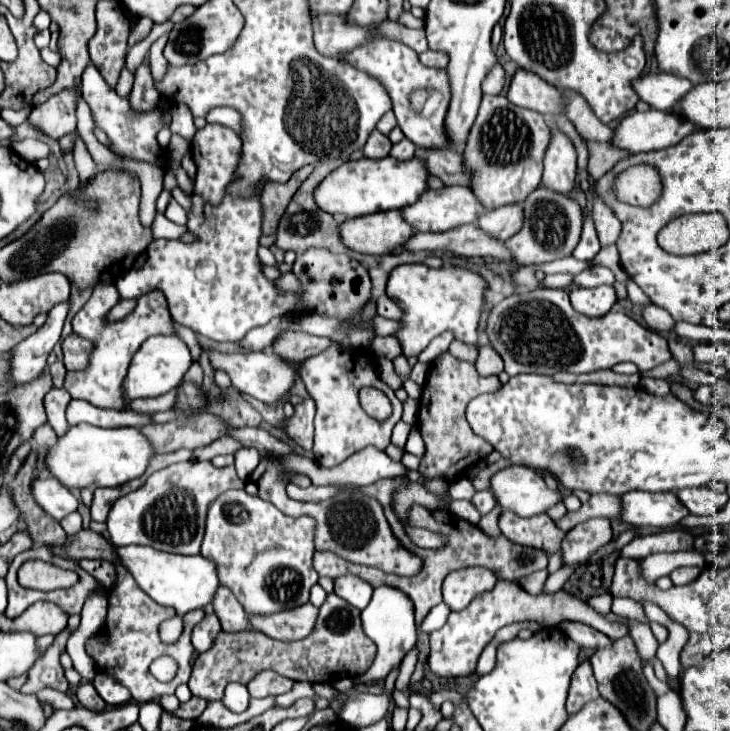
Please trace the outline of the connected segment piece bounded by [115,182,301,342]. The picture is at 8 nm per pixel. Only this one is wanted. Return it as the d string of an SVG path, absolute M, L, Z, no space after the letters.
M265 182L257 184L247 196L233 196L227 192L217 206L191 194L187 224L189 232L197 236L197 242L183 244L181 240L155 240L151 248L147 248L149 258L145 266L117 278L115 286L119 296L139 298L145 292L161 290L173 320L219 342L237 342L251 328L267 324L273 318L297 316L301 310L299 296L295 292L283 292L267 280L257 256L263 234L263 186Z

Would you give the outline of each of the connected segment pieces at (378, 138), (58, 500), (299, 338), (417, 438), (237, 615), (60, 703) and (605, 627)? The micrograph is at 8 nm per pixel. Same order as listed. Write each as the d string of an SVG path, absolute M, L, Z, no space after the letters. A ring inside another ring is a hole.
M373 130L363 152L367 158L385 158L391 152L391 140L385 134Z
M53 476L49 478L35 478L31 486L31 494L41 508L53 516L55 520L63 520L67 514L75 512L79 506L79 500L71 490L67 490L59 480Z
M283 332L279 340L273 344L273 352L281 354L291 362L301 362L311 356L325 352L331 346L331 340L311 336L311 334L297 334L297 332Z
M412 428L406 442L405 450L419 459L425 454L425 445L418 429Z
M219 588L219 596L215 596L215 614L221 620L221 626L225 632L235 634L235 632L247 632L251 630L251 622L243 610L243 606L239 604L239 600L235 600L233 592L229 588Z
M43 688L43 690L39 690L39 692L37 692L37 698L39 698L43 704L53 706L53 710L59 710L59 708L71 710L71 708L75 706L73 700L71 700L67 694L57 692L57 690L53 690L53 688Z
M497 582L491 592L477 596L465 610L451 612L445 626L431 632L431 654L427 660L429 670L441 678L457 678L469 676L475 672L479 654L493 640L495 632L507 624L515 622L539 622L543 626L559 626L565 620L581 620L583 624L607 634L611 640L627 636L627 628L621 624L611 624L603 616L599 616L587 602L559 590L555 594L539 594L533 596L525 592L517 582Z

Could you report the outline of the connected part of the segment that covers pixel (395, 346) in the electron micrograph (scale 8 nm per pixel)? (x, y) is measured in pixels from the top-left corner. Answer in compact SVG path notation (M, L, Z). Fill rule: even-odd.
M377 336L377 338L373 340L371 352L373 352L373 356L387 356L389 360L393 360L395 356L401 354L399 340L395 340L395 336L387 336L387 338Z

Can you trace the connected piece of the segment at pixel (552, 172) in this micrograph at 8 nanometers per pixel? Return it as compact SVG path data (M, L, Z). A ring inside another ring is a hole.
M553 126L553 142L551 142L551 148L547 148L545 172L543 172L541 184L557 194L569 196L569 192L575 186L575 170L577 170L575 160L577 160L577 154L573 144L565 134L561 134Z

